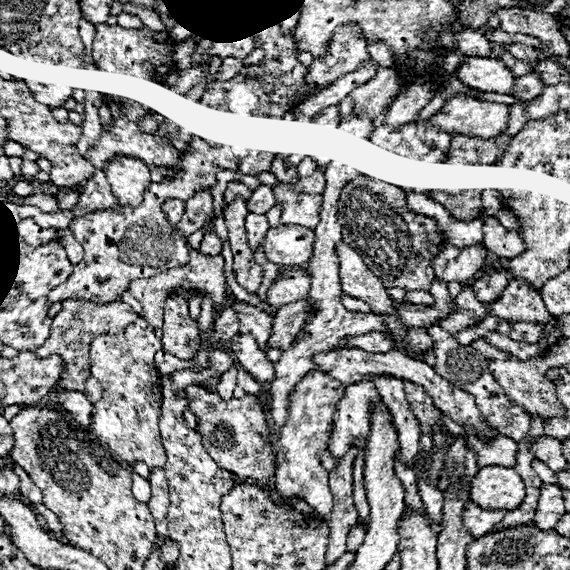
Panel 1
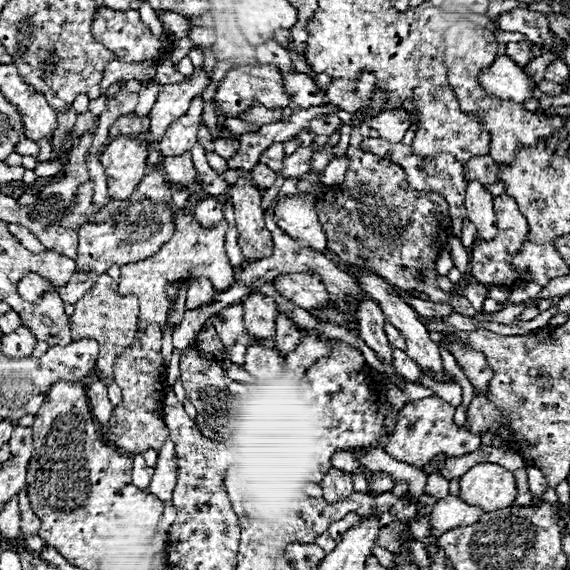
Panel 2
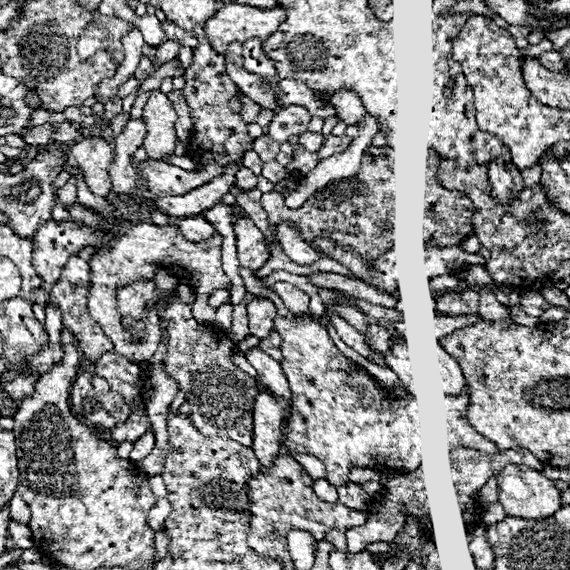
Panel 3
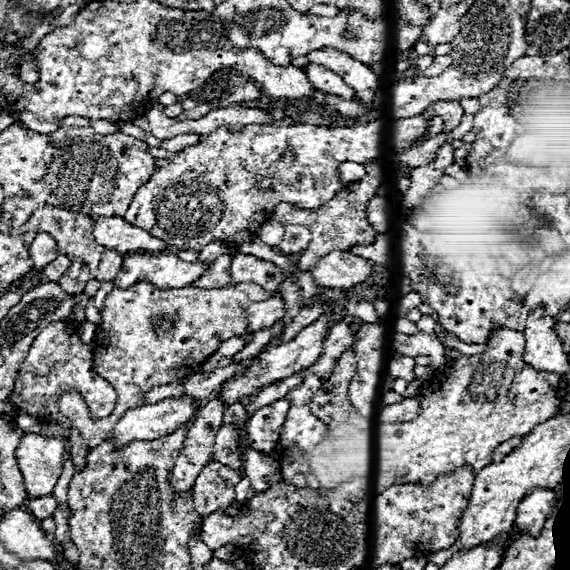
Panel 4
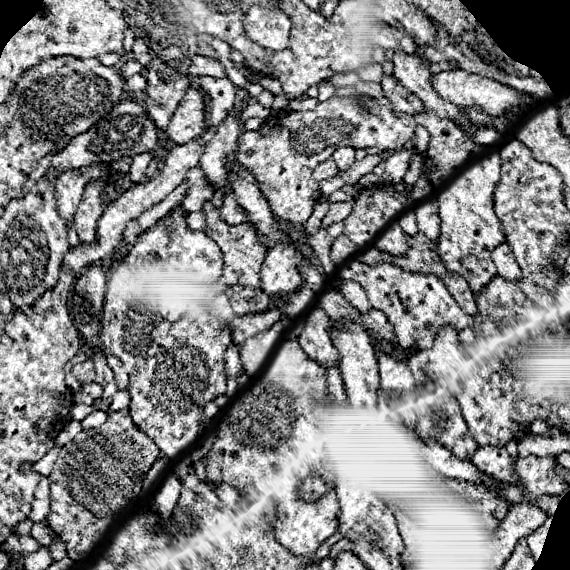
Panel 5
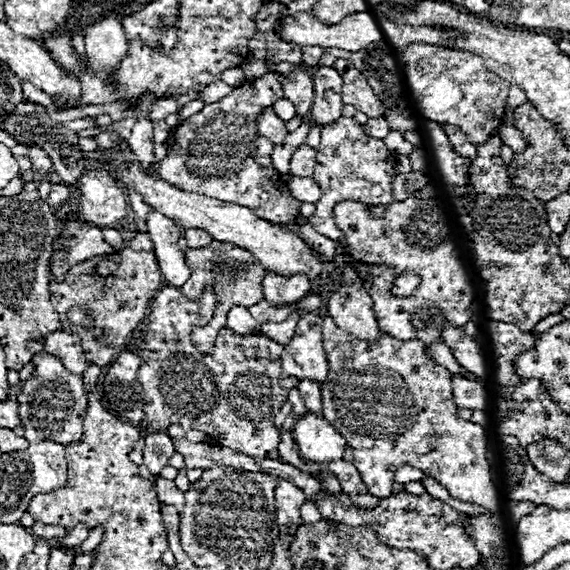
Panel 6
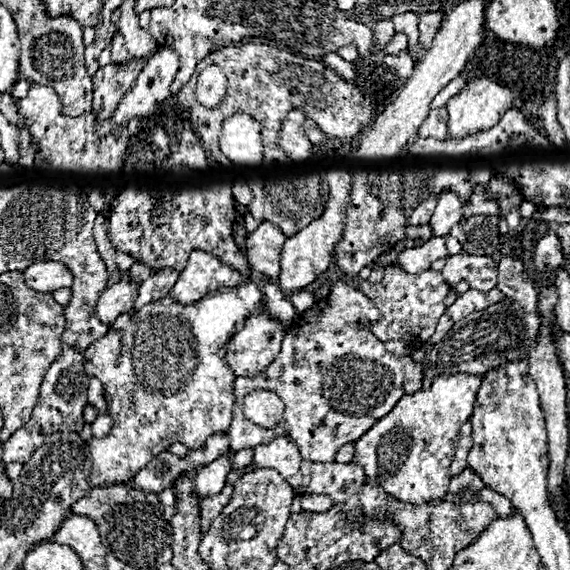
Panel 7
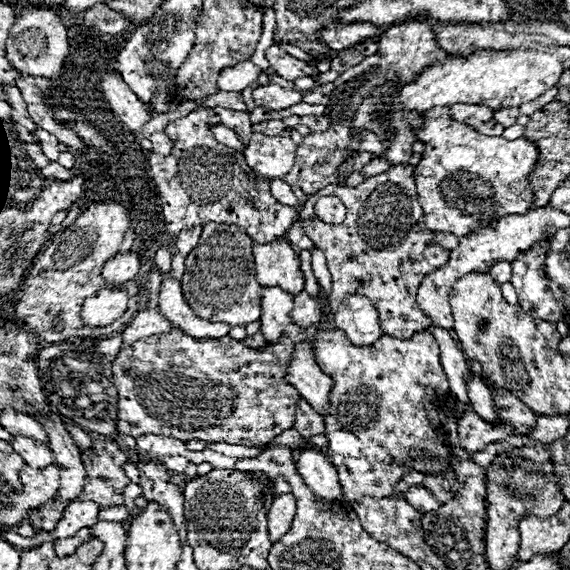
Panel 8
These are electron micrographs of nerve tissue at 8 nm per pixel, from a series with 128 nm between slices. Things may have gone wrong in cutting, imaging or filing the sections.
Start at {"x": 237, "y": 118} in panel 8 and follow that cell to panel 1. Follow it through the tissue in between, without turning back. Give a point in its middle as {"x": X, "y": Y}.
{"x": 263, "y": 198}

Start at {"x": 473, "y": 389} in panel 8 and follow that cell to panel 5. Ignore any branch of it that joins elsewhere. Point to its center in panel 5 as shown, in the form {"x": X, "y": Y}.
{"x": 360, "y": 373}

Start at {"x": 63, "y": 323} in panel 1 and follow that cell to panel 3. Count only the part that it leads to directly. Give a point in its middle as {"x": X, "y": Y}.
{"x": 70, "y": 297}

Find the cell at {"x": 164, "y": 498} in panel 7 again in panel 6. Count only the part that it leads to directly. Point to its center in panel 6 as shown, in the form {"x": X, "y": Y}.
{"x": 470, "y": 394}

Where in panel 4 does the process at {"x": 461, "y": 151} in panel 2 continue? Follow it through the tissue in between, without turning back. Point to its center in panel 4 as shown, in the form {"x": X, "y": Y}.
{"x": 469, "y": 408}

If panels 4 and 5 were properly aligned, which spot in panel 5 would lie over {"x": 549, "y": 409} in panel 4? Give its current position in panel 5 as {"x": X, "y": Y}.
{"x": 505, "y": 95}

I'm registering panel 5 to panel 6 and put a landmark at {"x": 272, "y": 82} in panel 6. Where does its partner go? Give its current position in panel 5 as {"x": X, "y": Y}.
{"x": 378, "y": 118}

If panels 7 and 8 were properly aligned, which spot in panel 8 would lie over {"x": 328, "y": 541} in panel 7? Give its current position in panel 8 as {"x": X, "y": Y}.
{"x": 529, "y": 257}

